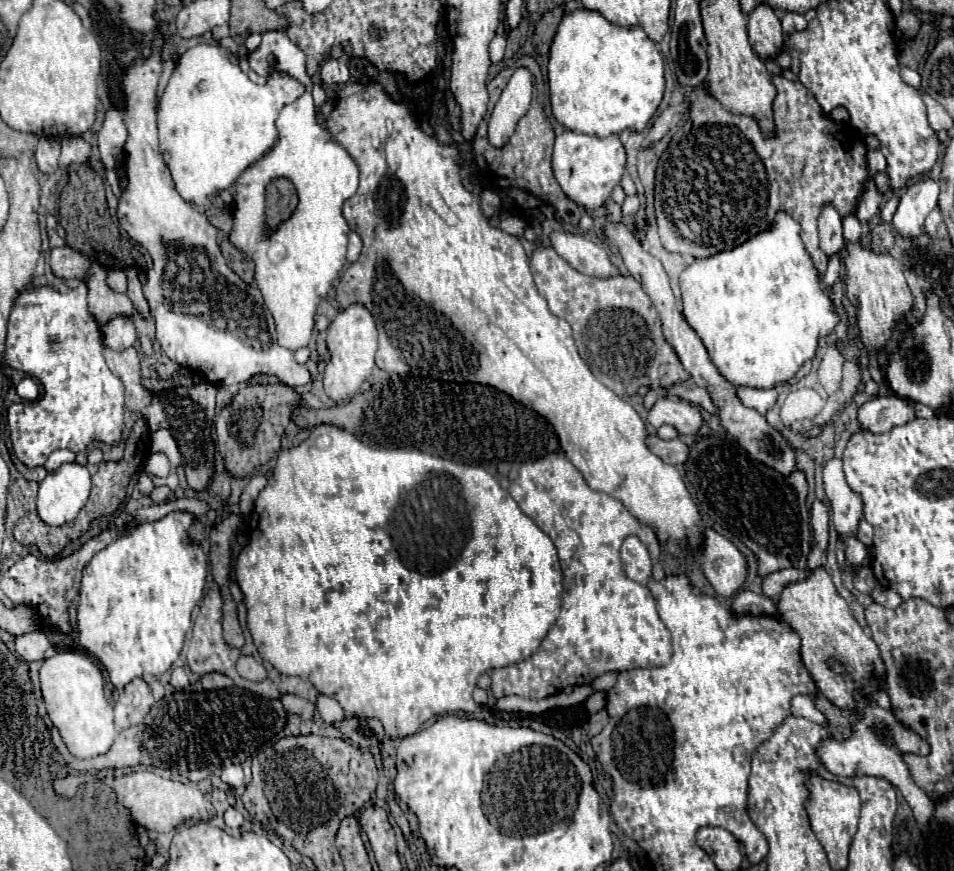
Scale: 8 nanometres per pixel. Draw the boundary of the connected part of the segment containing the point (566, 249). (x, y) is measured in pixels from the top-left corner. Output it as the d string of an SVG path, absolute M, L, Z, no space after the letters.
M554 231L550 235L552 247L560 257L564 257L576 271L592 277L608 279L612 275L618 275L618 267L610 261L608 253L602 245L596 245L594 241L584 239L582 235L574 233L558 233Z

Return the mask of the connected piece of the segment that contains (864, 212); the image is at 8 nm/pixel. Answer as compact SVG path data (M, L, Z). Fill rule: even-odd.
M870 179L870 181L866 183L866 191L864 191L864 193L862 193L862 197L858 199L856 217L858 217L860 221L870 221L870 219L878 213L880 201L882 201L882 195L876 191L874 181Z

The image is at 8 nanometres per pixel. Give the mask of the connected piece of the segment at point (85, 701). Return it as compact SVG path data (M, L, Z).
M62 651L44 659L40 683L46 711L74 757L92 759L108 753L120 737L120 730L126 730L116 725L114 708L112 713L112 705L104 699L104 679L100 667L84 651Z

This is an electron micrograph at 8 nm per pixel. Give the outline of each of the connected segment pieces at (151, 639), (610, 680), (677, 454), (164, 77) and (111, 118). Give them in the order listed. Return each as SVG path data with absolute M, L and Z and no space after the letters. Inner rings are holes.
M174 511L170 519L134 525L126 529L122 537L98 551L84 567L78 605L80 645L106 667L116 689L126 687L132 679L142 677L144 673L166 673L182 651L184 637L192 627L192 609L204 595L208 567L202 547L188 541L188 527L192 523L194 515Z
M604 673L604 675L596 677L590 685L594 691L608 691L614 683L616 683L616 673Z
M648 435L646 443L654 455L658 455L664 463L670 463L670 465L682 465L688 457L688 445L684 445L678 439L664 441L658 435Z
M166 61L166 63L164 63L164 69L162 69L162 75L160 75L160 81L158 81L157 106L159 104L160 95L162 95L162 91L164 91L164 87L166 87L168 79L170 79L170 75L172 75L172 71L174 71L174 61Z
M110 109L104 119L104 127L98 133L98 147L100 147L100 157L106 169L116 167L116 157L122 153L124 143L128 141L128 131L122 121L122 113L118 109Z

